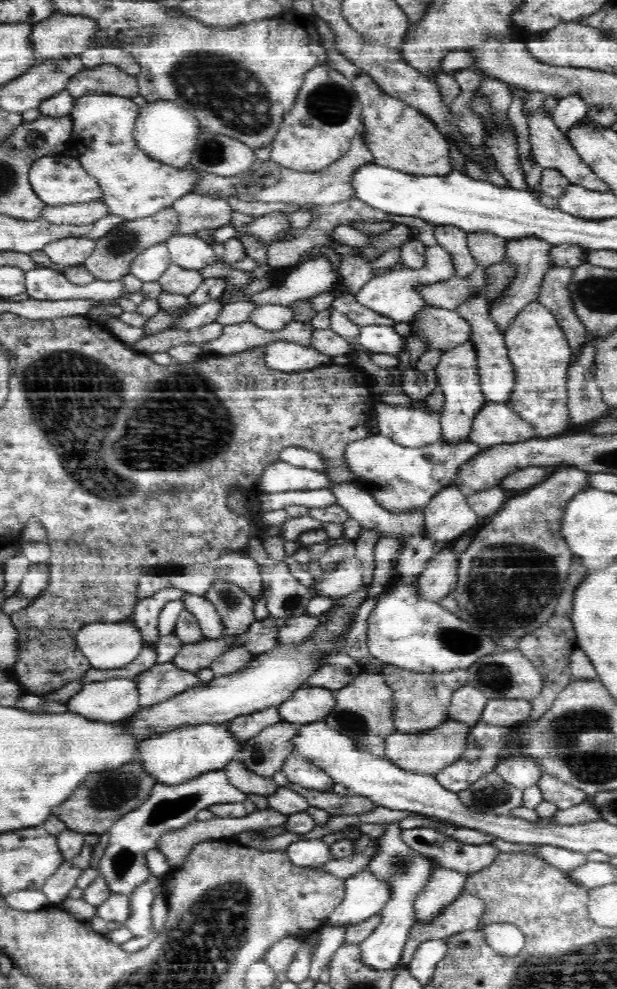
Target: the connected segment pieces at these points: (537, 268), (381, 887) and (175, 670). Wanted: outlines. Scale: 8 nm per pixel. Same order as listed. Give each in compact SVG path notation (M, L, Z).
M525 235L524 238L514 241L507 241L506 252L504 253L504 263L512 263L516 267L516 276L512 278L502 296L498 296L489 306L489 313L493 321L496 322L501 332L506 332L510 324L514 322L518 314L531 305L532 302L538 301L541 286L544 277L551 267L550 250L552 245L548 244L546 239L539 238L536 235Z
M367 871L343 880L346 893L342 902L328 916L323 927L354 925L378 914L384 903L389 901L388 883L376 879Z
M157 662L136 677L140 706L152 706L174 698L189 687L202 686L204 682L197 680L193 674L178 668L173 662Z

